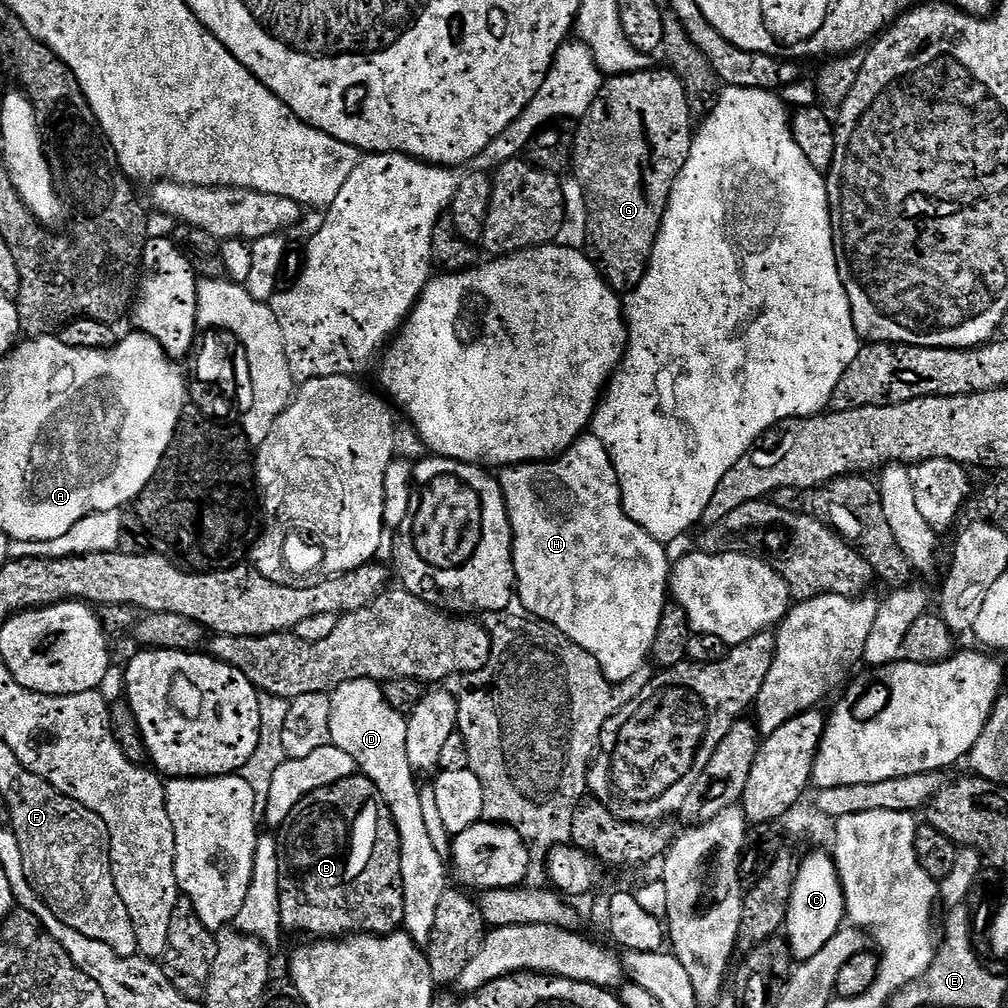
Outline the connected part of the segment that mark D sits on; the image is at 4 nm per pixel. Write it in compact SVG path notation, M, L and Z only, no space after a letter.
M351 680L339 684L330 693L328 739L338 750L346 750L346 754L354 758L357 769L366 778L370 778L370 782L374 782L376 793L383 798L384 805L390 810L400 839L400 873L404 891L402 928L413 943L424 946L434 930L434 914L438 910L442 894L449 887L450 872L442 854L434 850L426 822L422 818L420 788L406 754L407 725L405 713L388 705L383 687L377 681Z

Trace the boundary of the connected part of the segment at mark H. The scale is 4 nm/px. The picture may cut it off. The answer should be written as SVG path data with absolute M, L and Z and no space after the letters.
M585 434L575 440L561 456L534 464L514 464L499 469L498 483L500 492L504 495L503 507L506 509L508 525L512 527L512 574L518 600L524 603L523 611L543 623L553 624L566 639L582 646L582 650L586 650L586 654L590 654L598 662L609 684L631 681L631 676L643 666L644 660L646 664L649 659L654 634L658 632L658 622L664 617L666 601L670 596L670 559L664 553L665 545L661 541L646 534L646 530L639 528L624 514L624 508L620 505L620 488L616 485L616 472L612 469L608 451L602 446L602 442L598 442L596 436Z

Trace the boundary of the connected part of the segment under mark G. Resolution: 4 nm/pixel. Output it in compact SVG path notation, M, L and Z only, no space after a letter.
M645 70L643 72L632 72L629 76L609 76L603 81L600 92L597 96L591 97L590 103L585 107L584 115L579 117L575 125L576 137L573 135L570 140L570 172L582 186L582 194L586 210L588 211L588 221L586 222L586 234L588 242L586 245L587 255L593 264L600 269L600 275L608 283L608 287L617 294L627 294L636 287L644 276L644 269L648 267L648 260L654 250L656 236L660 232L660 223L664 217L664 211L668 205L668 199L672 193L672 187L676 181L678 169L684 165L686 158L690 154L690 146L694 135L694 117L690 114L688 105L688 95L682 86L682 82L670 70L664 72L652 72Z

